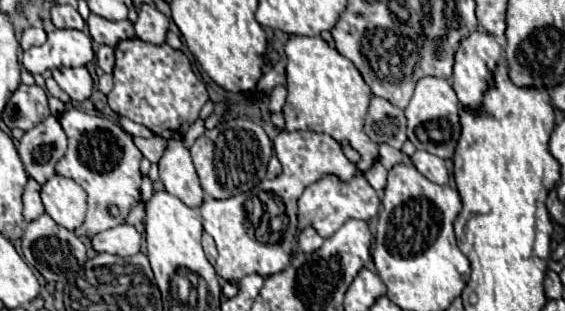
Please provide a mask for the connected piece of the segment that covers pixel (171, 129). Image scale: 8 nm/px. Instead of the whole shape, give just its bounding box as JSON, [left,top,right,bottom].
[108,39,208,139]

